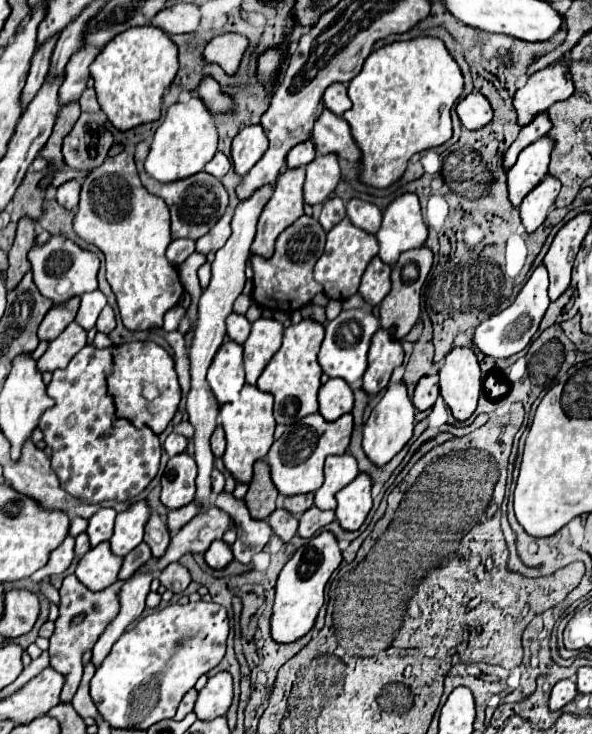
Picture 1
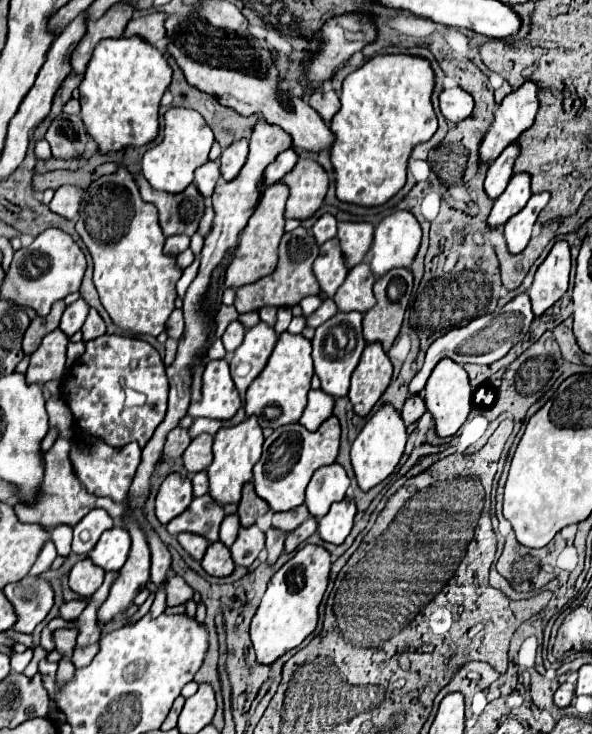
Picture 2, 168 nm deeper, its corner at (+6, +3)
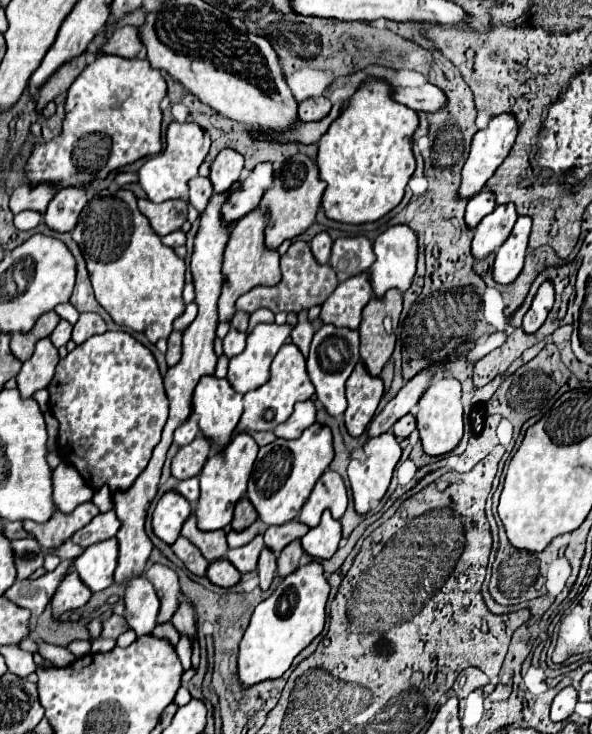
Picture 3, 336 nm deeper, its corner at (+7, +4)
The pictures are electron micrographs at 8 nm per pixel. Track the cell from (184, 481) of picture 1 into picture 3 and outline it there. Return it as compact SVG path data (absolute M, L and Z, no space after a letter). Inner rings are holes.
M177 490L165 492L153 512L153 532L167 544L173 544L187 516L191 514L191 504L177 494Z

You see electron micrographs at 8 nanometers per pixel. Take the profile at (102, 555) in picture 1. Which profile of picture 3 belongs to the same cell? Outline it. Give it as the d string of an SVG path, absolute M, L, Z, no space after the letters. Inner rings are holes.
M69 572L63 582L59 584L51 604L53 604L53 614L59 616L67 610L75 610L79 606L85 606L91 598L91 590L81 582L77 572Z

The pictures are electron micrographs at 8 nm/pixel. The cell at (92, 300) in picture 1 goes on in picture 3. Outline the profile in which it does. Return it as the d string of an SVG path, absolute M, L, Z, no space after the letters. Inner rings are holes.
M61 320L59 324L57 324L57 328L51 332L51 342L57 346L57 348L61 348L61 346L65 346L67 342L69 342L69 338L71 338L71 324L67 322L67 320Z

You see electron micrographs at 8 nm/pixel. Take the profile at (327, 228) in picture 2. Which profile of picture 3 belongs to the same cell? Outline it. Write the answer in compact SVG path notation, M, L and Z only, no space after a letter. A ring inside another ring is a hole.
M319 232L313 240L311 240L311 250L313 250L313 256L317 258L319 264L327 264L329 262L329 254L331 254L331 236L327 232Z

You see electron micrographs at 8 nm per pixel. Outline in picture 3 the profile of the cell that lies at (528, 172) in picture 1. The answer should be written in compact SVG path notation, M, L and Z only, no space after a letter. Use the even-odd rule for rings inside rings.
M501 204L489 216L485 216L473 230L473 256L485 258L487 254L495 252L507 240L515 220L517 210L513 204Z

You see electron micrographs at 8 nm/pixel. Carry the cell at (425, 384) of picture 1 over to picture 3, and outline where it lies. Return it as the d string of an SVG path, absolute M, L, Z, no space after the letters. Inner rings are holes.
M405 414L405 418L399 418L395 424L393 424L393 434L397 438L407 438L413 430L415 430L417 422L415 422L415 416L413 414Z

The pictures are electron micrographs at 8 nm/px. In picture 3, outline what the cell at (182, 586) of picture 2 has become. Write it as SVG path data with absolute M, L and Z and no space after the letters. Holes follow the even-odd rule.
M181 600L171 622L179 630L179 634L189 634L193 638L195 636L195 608L193 608L193 604L189 600Z

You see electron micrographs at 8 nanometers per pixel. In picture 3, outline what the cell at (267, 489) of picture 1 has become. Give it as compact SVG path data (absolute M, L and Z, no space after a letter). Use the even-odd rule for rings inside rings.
M241 498L235 506L235 516L233 516L233 522L231 522L233 530L241 532L247 526L251 526L255 520L257 520L257 512L253 510L253 504L249 502L249 498Z

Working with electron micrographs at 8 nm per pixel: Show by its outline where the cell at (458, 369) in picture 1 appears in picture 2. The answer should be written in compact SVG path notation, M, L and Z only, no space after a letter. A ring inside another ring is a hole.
M444 359L442 363L438 363L438 367L432 371L432 375L422 391L422 399L434 419L436 435L442 439L456 435L472 409L472 389L470 389L468 375L466 375L464 367L450 363L450 359Z

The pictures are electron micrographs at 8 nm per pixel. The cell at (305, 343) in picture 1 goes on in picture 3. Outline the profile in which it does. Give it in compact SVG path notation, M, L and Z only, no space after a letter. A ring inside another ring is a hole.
M293 342L283 344L281 350L277 352L277 356L273 358L269 380L263 386L259 386L257 390L251 390L243 396L245 410L243 410L243 416L237 424L237 432L243 432L243 430L275 430L281 422L285 422L293 414L295 402L311 398L313 392L315 392L315 386L309 382L309 374L307 374L305 358L303 358L301 350Z

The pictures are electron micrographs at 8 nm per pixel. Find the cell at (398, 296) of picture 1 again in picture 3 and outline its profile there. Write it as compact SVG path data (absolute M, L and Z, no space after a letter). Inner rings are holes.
M387 290L383 298L371 298L363 310L359 324L361 334L361 360L369 374L381 374L381 368L391 358L395 348L395 334L387 334L383 318L391 316L397 322L397 314L403 308L403 294L399 290Z

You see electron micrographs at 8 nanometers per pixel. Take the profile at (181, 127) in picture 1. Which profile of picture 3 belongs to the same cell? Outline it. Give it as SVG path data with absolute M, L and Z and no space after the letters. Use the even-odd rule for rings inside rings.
M171 122L167 128L165 140L167 140L165 150L151 156L141 166L139 184L147 192L147 198L153 202L165 202L171 198L185 198L185 194L189 192L189 204L195 206L199 212L203 212L211 194L213 194L213 184L209 182L209 178L197 176L197 170L209 152L209 136L195 122Z

